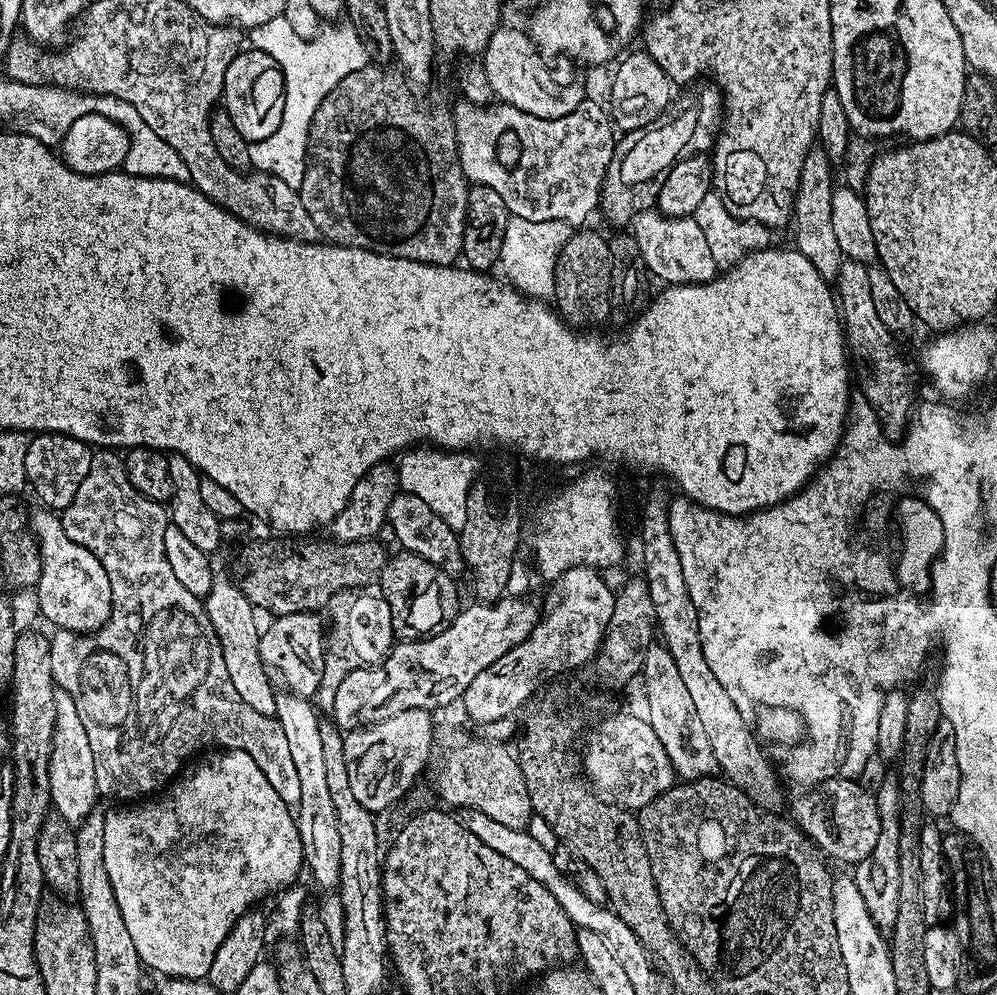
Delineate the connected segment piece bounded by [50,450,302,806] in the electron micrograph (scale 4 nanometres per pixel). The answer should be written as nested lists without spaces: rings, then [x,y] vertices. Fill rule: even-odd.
[[[96,450],[92,454],[90,474],[82,478],[82,486],[78,486],[74,502],[62,510],[60,524],[66,530],[66,538],[70,538],[70,542],[86,546],[86,550],[90,550],[90,554],[102,562],[110,578],[112,591],[112,616],[104,627],[91,634],[81,635],[80,648],[68,648],[67,642],[58,638],[53,639],[50,646],[50,670],[55,687],[74,698],[78,714],[82,714],[82,726],[86,726],[86,738],[90,738],[90,750],[94,750],[97,793],[101,797],[109,796],[116,800],[112,802],[136,802],[151,797],[159,793],[197,755],[195,752],[199,748],[206,748],[219,740],[221,749],[240,748],[250,754],[250,758],[258,762],[262,774],[266,774],[266,782],[278,790],[278,798],[282,798],[282,802],[289,806],[299,805],[302,789],[298,782],[298,769],[290,758],[286,733],[275,716],[258,714],[258,710],[251,708],[240,697],[238,690],[234,690],[234,682],[230,682],[230,673],[226,671],[224,648],[216,637],[210,618],[202,616],[194,622],[178,622],[176,626],[166,626],[166,632],[152,628],[148,606],[158,602],[199,602],[201,599],[190,594],[190,590],[186,590],[186,586],[174,578],[174,570],[170,570],[170,562],[166,562],[166,530],[170,526],[170,516],[165,505],[148,500],[141,492],[134,490],[124,469],[124,461],[115,451]],[[200,678],[226,680],[216,682],[222,690],[212,690],[212,686],[194,684]],[[142,706],[150,706],[158,714],[158,726],[162,726],[158,728],[162,730],[158,738],[154,738],[156,728],[142,724]]]

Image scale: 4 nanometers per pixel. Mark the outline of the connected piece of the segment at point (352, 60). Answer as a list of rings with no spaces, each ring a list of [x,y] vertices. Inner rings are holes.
[[[283,18],[266,22],[260,28],[251,29],[247,33],[247,43],[255,51],[269,52],[274,58],[274,62],[280,68],[282,83],[284,85],[284,99],[280,120],[283,124],[298,124],[298,118],[304,110],[304,104],[308,104],[308,96],[314,90],[322,90],[325,94],[330,94],[346,74],[354,74],[358,70],[369,67],[370,57],[362,38],[356,33],[356,29],[351,23],[333,23],[333,28],[321,27],[318,35],[312,40],[303,40],[290,30],[290,22]]]

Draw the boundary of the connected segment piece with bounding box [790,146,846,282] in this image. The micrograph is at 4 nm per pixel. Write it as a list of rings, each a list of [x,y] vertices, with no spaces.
[[[813,146],[806,154],[802,162],[802,174],[796,191],[796,201],[792,203],[792,219],[790,229],[796,235],[795,251],[802,253],[804,257],[822,274],[826,281],[835,281],[838,270],[845,262],[845,254],[838,246],[838,238],[834,234],[834,226],[830,219],[830,202],[832,201],[833,165],[827,154],[820,146]]]

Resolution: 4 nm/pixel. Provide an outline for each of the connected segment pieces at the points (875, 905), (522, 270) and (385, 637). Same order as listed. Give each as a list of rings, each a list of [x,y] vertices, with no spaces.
[[[889,774],[880,788],[875,789],[876,805],[880,815],[878,843],[863,862],[855,865],[854,877],[863,901],[874,923],[881,930],[890,930],[898,914],[900,897],[900,875],[898,874],[898,834],[900,833],[900,782],[895,775]]]
[[[509,215],[506,238],[502,242],[499,267],[504,267],[507,283],[525,297],[547,301],[554,297],[554,270],[562,254],[562,246],[571,238],[574,228],[565,221],[530,222]]]
[[[348,590],[331,605],[332,620],[336,625],[327,633],[324,653],[324,677],[320,679],[318,704],[331,709],[336,703],[338,686],[354,670],[371,668],[385,660],[394,647],[392,615],[386,598],[379,591]]]

